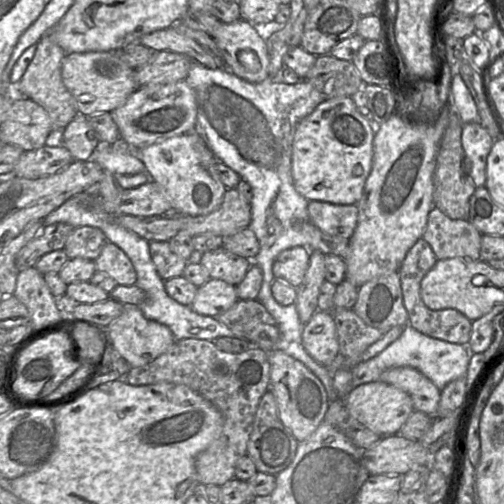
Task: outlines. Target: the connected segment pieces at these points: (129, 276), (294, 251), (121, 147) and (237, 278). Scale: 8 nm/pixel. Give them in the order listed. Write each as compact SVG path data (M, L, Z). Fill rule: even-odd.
M108 242L94 263L96 271L108 274L118 285L135 285L136 271L125 252L114 243Z
M296 246L281 251L272 265L273 276L280 282L297 289L303 282L308 269L310 250Z
M121 139L115 143L99 142L88 160L97 162L104 171L119 175L146 173L141 160L130 153L130 146Z
M220 247L203 253L200 264L207 269L211 279L237 286L253 262Z

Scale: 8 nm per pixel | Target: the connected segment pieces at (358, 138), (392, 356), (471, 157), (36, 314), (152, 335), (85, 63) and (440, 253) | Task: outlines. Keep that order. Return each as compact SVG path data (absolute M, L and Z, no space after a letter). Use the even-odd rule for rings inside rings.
M343 96L325 100L321 102L314 111L303 118L298 124L292 145L292 177L296 191L308 201L322 201L331 204L350 205L359 201L363 194L366 179L371 171L373 158L373 139L375 134L375 125L369 122L358 110L351 97Z
M410 324L403 326L403 332L394 342L388 345L375 357L363 362L366 383L379 381L383 371L393 367L412 367L420 371L439 389L451 381L465 377L468 370L468 363L472 356L470 345L465 347L461 344L450 343L440 339L429 337Z
M479 122L462 125L461 144L464 152L464 168L472 178L475 187L485 186L486 161L494 140Z
M35 267L19 271L13 295L26 306L31 330L61 325L70 320L57 308L43 274Z
M123 305L121 314L104 328L113 348L128 365L131 368L141 367L166 352L175 340L167 326L147 319L138 305Z
M119 51L66 54L62 61L61 74L65 87L76 102L78 115L83 116L111 113L139 88L135 80L135 70L121 59Z
M435 206L428 214L422 238L429 243L438 260L455 257L479 260L482 234L469 220L451 219Z

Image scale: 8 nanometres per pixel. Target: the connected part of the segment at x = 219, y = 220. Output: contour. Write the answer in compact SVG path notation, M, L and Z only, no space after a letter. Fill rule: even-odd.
M229 188L221 205L211 213L178 218L179 231L185 231L190 236L212 233L224 237L248 228L251 222L251 206L236 188Z

